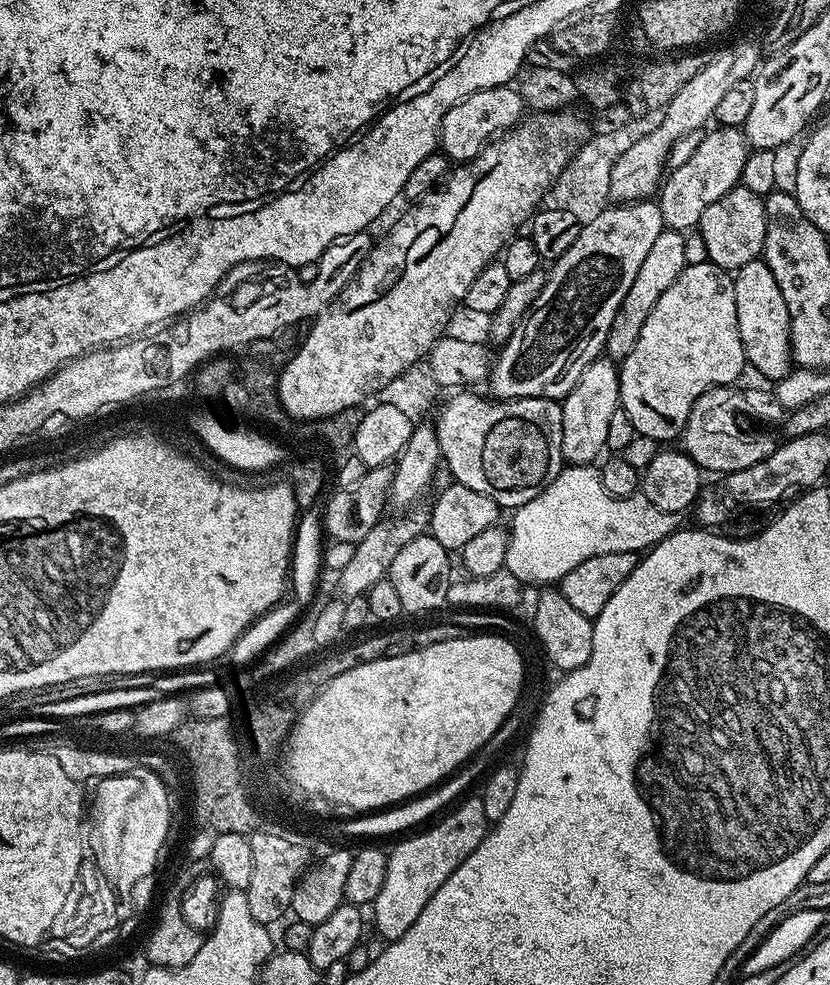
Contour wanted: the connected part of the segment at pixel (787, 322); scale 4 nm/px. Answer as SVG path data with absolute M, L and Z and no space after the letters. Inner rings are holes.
M764 259L746 262L735 273L738 334L742 338L744 359L769 382L775 382L793 371L792 318L782 296L782 290Z

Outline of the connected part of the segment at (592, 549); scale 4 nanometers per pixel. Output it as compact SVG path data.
M574 464L571 466L564 466L564 469L557 474L550 483L544 486L538 498L533 498L530 502L526 502L521 508L515 509L511 513L512 528L508 532L508 545L506 546L506 556L504 568L508 569L514 580L519 581L521 585L526 584L544 584L540 586L552 586L564 579L566 574L570 574L570 570L574 570L574 566L582 566L582 562L586 562L586 558L594 558L598 554L618 554L619 552L635 552L637 554L643 553L645 550L653 548L658 542L662 542L672 532L677 531L682 524L681 513L678 512L663 512L658 510L658 506L654 506L654 502L650 502L650 498L646 498L643 494L635 496L627 496L626 498L618 498L606 494L606 490L600 481L599 471L595 467L586 464Z

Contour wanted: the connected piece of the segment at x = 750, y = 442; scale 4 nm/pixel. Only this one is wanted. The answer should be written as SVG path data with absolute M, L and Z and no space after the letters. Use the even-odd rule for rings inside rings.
M730 386L711 388L700 395L691 408L690 418L682 433L682 441L684 440L682 446L687 456L703 471L727 474L753 467L754 464L769 457L778 447L777 440L774 440L774 426L770 422L779 423L785 417L784 405L769 389L768 391L760 388L738 389ZM741 414L766 420L768 423L763 428L744 430L738 418Z

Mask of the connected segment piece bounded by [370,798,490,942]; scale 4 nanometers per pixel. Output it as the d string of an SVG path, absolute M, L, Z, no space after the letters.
M461 799L447 813L449 816L445 820L437 819L428 826L433 828L428 828L417 836L405 835L405 840L388 852L386 882L382 882L382 890L378 890L378 898L370 906L370 916L372 912L376 928L385 936L385 941L402 938L402 934L414 926L418 914L426 910L426 902L434 898L434 890L438 890L438 886L442 886L442 882L446 882L446 878L450 878L450 874L454 874L454 870L466 862L468 855L487 836L490 821L483 809L482 799L468 799Z

